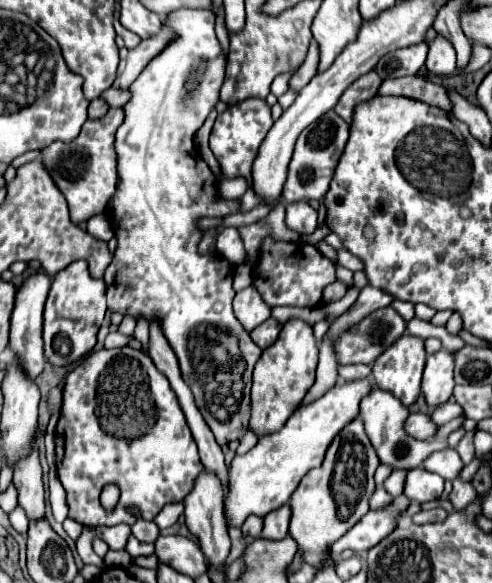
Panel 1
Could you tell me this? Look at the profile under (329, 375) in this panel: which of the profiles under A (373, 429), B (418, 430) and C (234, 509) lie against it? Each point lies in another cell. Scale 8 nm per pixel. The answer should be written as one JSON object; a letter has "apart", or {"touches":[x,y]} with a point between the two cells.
{"A":"apart","B":"apart","C":{"touches":[319,396]}}

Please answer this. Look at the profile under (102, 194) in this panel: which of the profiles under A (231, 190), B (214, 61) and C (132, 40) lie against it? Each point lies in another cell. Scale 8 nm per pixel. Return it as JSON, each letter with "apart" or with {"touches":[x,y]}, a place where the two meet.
{"A":"apart","B":{"touches":[114,141]},"C":"apart"}

